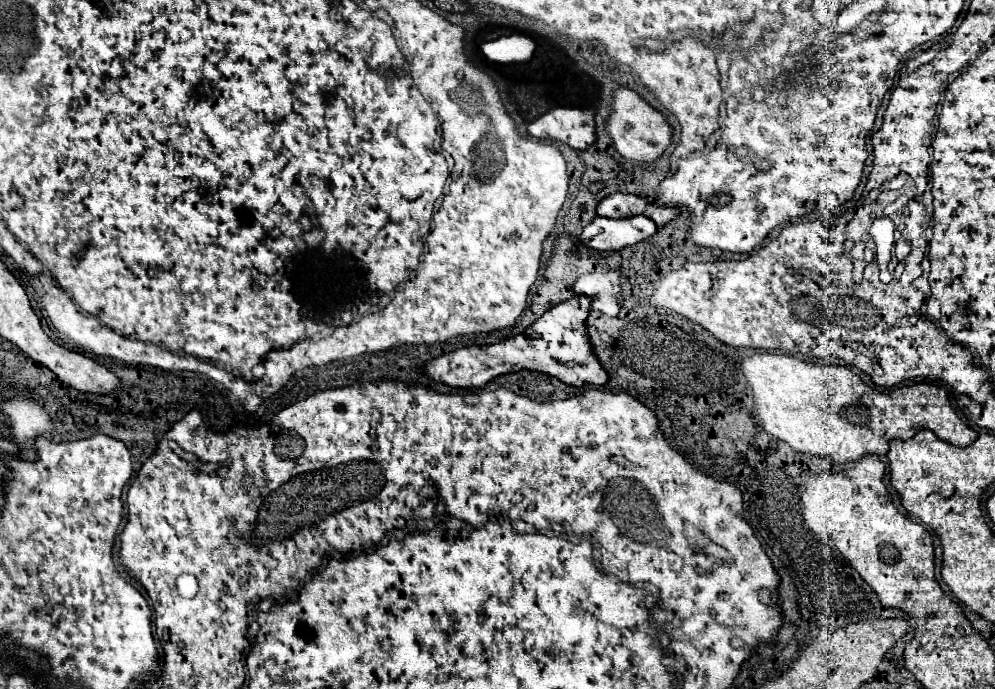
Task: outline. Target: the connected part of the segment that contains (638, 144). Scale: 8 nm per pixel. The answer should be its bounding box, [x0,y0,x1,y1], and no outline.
[606,88,672,162]

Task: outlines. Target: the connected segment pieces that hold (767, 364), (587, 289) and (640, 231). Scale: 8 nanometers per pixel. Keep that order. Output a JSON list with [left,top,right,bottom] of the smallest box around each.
[[742,352,976,462],[574,270,620,316],[580,216,656,250]]

